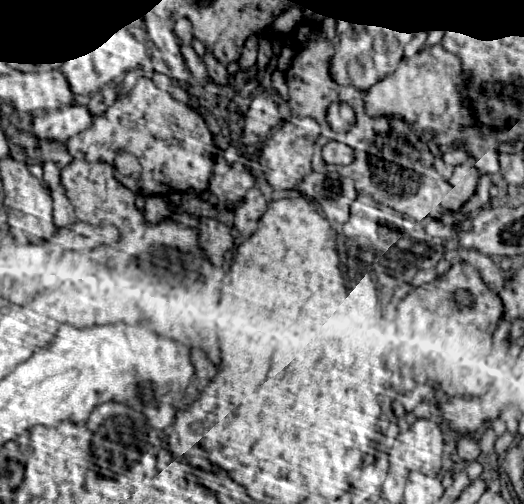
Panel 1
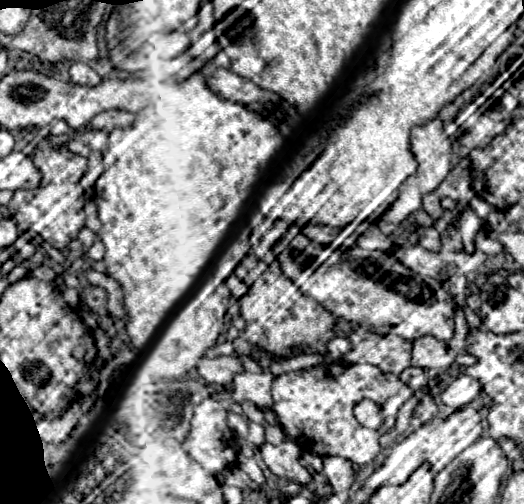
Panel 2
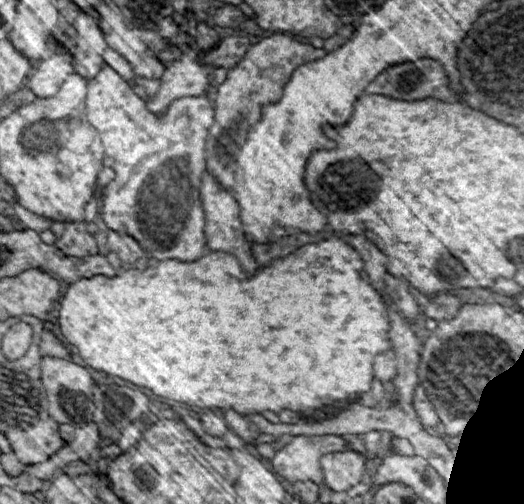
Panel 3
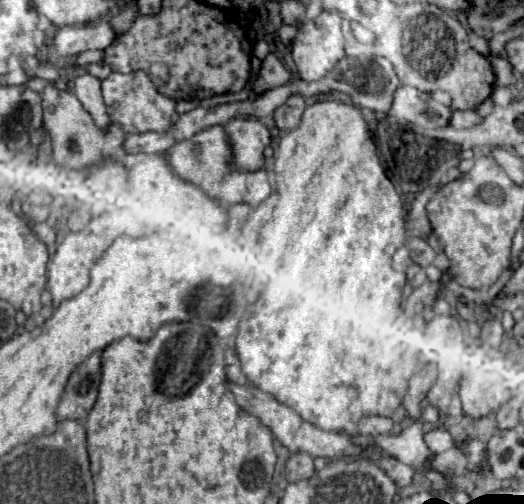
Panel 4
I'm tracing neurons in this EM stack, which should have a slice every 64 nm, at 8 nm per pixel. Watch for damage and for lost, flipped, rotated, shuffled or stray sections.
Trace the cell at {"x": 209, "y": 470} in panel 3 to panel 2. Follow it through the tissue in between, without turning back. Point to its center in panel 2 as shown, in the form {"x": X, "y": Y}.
{"x": 42, "y": 343}

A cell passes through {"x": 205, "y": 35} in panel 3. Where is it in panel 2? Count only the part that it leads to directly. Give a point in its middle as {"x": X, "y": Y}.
{"x": 428, "y": 237}

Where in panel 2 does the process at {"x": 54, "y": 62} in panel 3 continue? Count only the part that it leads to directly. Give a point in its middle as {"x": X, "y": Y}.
{"x": 462, "y": 391}

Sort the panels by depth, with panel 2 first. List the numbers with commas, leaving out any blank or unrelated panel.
2, 4, 1, 3

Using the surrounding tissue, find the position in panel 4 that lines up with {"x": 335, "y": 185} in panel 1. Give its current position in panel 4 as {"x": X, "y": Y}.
{"x": 370, "y": 71}

